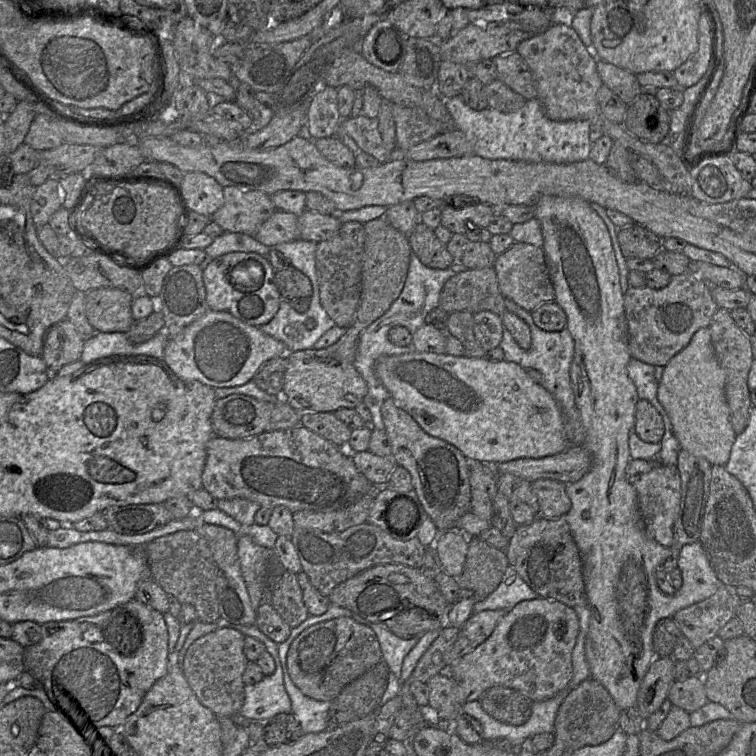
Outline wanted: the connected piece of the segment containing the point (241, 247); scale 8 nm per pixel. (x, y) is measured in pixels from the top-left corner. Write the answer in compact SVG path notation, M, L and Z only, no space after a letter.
M224 232L204 249L206 256L217 258L230 252L253 252L267 257L271 247L258 242L253 236L236 232Z

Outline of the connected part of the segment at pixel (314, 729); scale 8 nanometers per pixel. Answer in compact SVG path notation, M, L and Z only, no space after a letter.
M288 639L278 644L278 654L283 670L285 689L292 704L291 713L300 723L303 733L318 733L328 728L329 710L333 701L318 701L305 696L293 683L287 670L287 653L293 641Z

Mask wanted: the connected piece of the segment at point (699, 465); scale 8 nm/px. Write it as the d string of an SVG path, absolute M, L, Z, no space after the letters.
M681 449L678 453L677 470L681 481L680 503L673 526L673 544L670 547L670 556L661 566L665 573L678 568L678 558L682 547L686 544L698 542L701 534L702 522L709 495L712 465L704 458L697 457Z

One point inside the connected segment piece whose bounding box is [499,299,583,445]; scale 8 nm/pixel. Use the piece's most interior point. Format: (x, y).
(551, 353)

